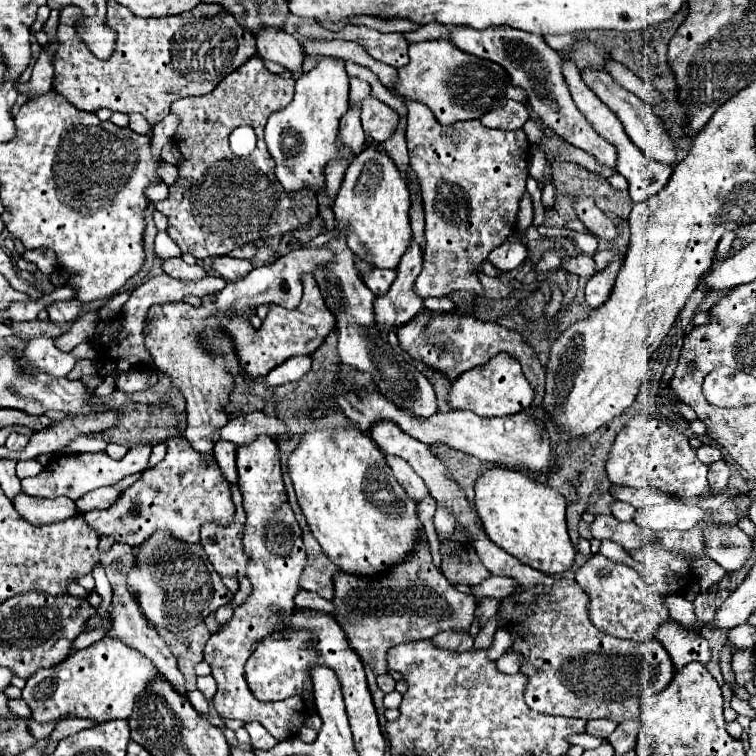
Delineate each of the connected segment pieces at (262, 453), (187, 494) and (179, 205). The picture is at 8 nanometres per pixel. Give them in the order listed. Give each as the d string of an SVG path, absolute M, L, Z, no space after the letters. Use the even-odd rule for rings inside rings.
M261 435L251 443L237 445L237 471L239 471L239 489L243 493L243 509L247 521L243 527L243 553L247 555L247 577L253 585L249 597L235 607L233 617L211 635L205 645L205 661L211 665L211 675L217 681L217 693L213 697L213 707L221 717L239 719L243 723L257 721L261 723L277 741L289 739L299 733L305 723L303 697L293 695L283 701L263 703L247 691L245 681L245 663L265 637L289 627L291 615L295 609L295 595L299 591L299 575L305 567L305 547L301 541L301 527L293 517L293 511L287 503L281 461L277 445L271 437Z
M173 437L167 439L167 455L161 463L145 469L141 479L127 487L111 507L87 511L83 519L99 537L113 537L115 543L131 547L139 547L155 531L169 531L171 537L197 545L203 521L229 525L233 513L231 489L219 465L215 461L205 461L185 437Z
M259 55L247 59L239 69L229 73L211 93L199 97L183 97L171 105L171 111L179 115L181 123L177 133L173 135L173 143L185 157L185 163L179 167L179 179L169 187L169 197L165 201L155 203L155 209L161 211L169 219L167 233L179 245L183 253L191 253L197 259L229 255L235 247L243 243L251 243L259 237L285 235L309 225L309 221L319 213L317 193L313 189L299 189L295 193L287 193L275 177L275 161L269 155L269 149L263 141L263 129L267 117L287 105L293 97L295 79L285 79L281 75L271 73ZM241 125L251 125L257 135L257 147L247 157L237 157L229 149L229 135L233 129Z

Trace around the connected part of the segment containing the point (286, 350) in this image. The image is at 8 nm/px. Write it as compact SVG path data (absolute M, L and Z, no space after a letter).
M303 277L303 299L299 307L285 309L271 303L269 313L259 329L253 329L251 323L245 321L243 317L233 317L223 327L235 341L237 355L241 359L245 373L251 377L263 377L273 367L281 365L285 359L293 355L311 355L323 343L325 335L335 327L335 317L331 317L331 311L327 311L315 279Z

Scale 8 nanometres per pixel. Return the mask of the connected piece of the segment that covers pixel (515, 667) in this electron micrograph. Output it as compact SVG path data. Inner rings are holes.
M509 651L497 659L497 665L503 673L519 673L523 667L523 655L519 651Z

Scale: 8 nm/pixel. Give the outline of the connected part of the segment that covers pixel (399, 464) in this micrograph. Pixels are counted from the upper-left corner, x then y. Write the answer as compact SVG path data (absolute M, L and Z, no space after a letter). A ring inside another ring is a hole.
M387 455L387 461L399 481L399 485L405 489L405 493L415 501L415 503L421 503L427 495L429 495L429 489L425 485L425 481L411 469L411 465L407 461L403 461L401 457L391 457Z

